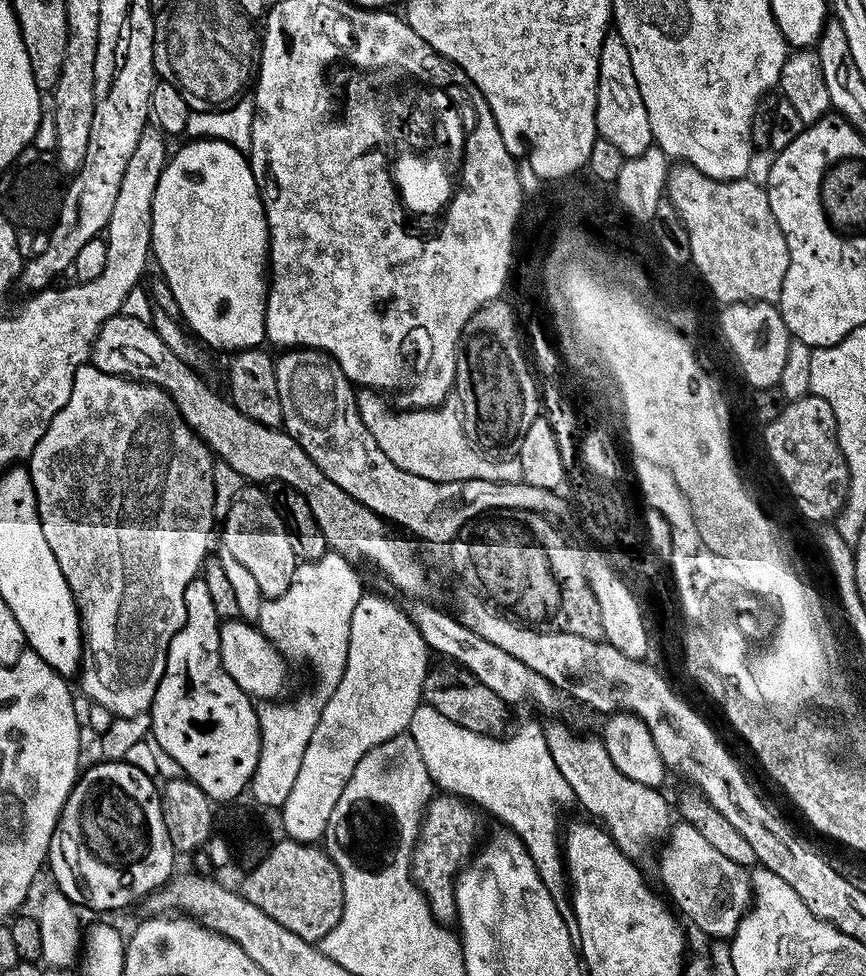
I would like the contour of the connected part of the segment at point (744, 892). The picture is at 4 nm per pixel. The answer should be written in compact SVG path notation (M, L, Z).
M683 822L673 823L666 843L659 852L660 880L668 887L667 899L674 905L675 911L685 921L688 919L698 931L705 932L708 936L716 936L712 938L717 941L727 941L736 933L738 922L752 903L752 878L749 869L738 866L738 862L730 862L730 858L725 858L703 834L698 834L698 830L694 830L694 826Z

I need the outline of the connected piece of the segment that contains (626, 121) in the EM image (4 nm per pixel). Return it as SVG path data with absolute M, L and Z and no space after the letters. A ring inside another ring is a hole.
M609 31L602 42L602 54L598 62L598 106L596 107L596 130L599 139L614 142L625 158L642 154L653 147L650 118L646 118L646 106L638 90L638 78L634 78L634 66L630 66L630 50L616 31Z

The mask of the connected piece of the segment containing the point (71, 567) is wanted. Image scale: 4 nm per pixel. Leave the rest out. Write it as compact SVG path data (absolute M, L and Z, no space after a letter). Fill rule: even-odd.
M91 362L83 364L74 374L74 386L70 390L66 406L62 406L62 410L54 414L54 422L50 422L46 434L42 434L38 446L34 446L32 455L26 461L36 495L38 518L42 522L42 534L46 534L50 550L54 550L54 558L58 558L58 566L70 586L76 609L80 611L82 633L82 659L78 673L80 688L89 696L88 700L91 703L106 707L112 712L113 717L149 711L154 702L154 694L158 690L158 682L162 682L170 642L174 634L178 634L186 618L186 586L190 586L190 582L201 575L204 561L210 556L208 543L212 540L212 520L214 521L212 500L216 496L216 487L212 484L213 463L213 453L184 421L170 394L166 394L153 384L129 380L126 376L106 374L95 368Z

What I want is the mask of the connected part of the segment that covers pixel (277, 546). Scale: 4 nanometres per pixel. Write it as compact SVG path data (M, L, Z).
M245 483L232 500L230 510L222 517L222 524L224 524L222 546L230 550L230 554L234 554L234 558L238 558L238 562L242 562L242 566L246 566L246 570L250 570L250 575L258 581L258 590L262 590L264 597L271 598L284 593L286 586L290 586L290 578L294 578L294 570L298 561L293 547L290 546L290 534L287 527L271 504L267 491L259 483Z

